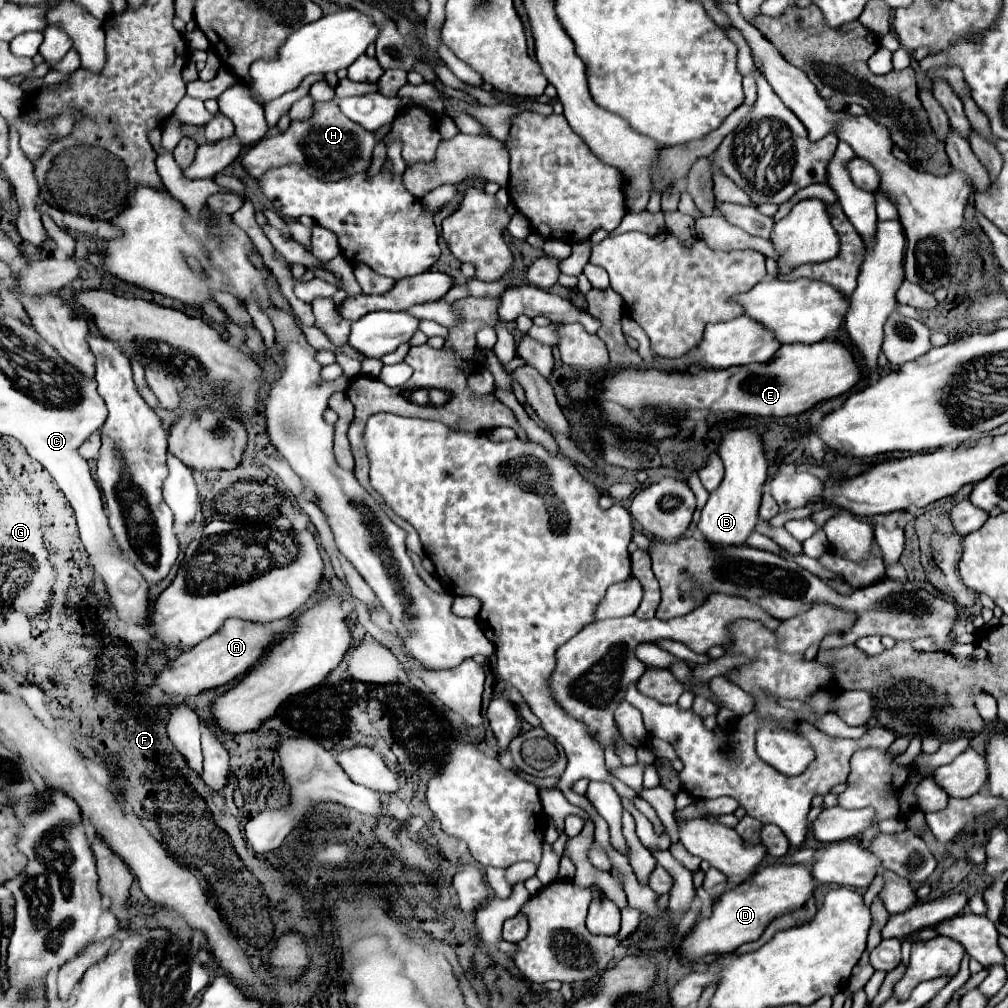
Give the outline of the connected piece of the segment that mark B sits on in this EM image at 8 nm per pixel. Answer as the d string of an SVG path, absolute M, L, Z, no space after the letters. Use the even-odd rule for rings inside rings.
M737 428L723 434L717 454L725 464L725 478L719 488L709 494L709 500L701 512L699 530L713 544L745 544L759 520L759 504L769 468L765 448L755 428Z

